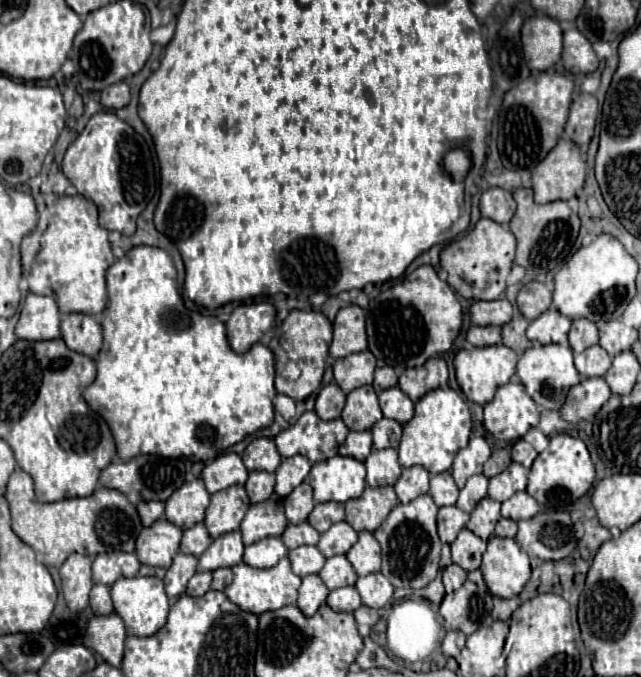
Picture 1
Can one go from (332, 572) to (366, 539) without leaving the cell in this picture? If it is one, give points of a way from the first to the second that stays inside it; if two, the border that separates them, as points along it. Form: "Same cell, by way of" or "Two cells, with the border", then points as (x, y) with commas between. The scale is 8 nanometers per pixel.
Two cells, with the border (345, 555), (345, 557), (350, 561), (350, 564), (354, 567), (354, 570), (356, 571), (356, 574), (358, 574), (359, 577)

